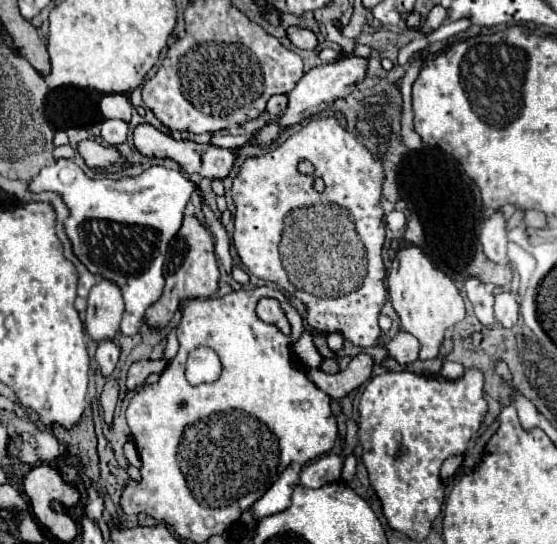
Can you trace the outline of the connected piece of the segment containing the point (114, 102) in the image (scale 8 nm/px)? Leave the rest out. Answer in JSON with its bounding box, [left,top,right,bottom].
[98,94,132,122]

